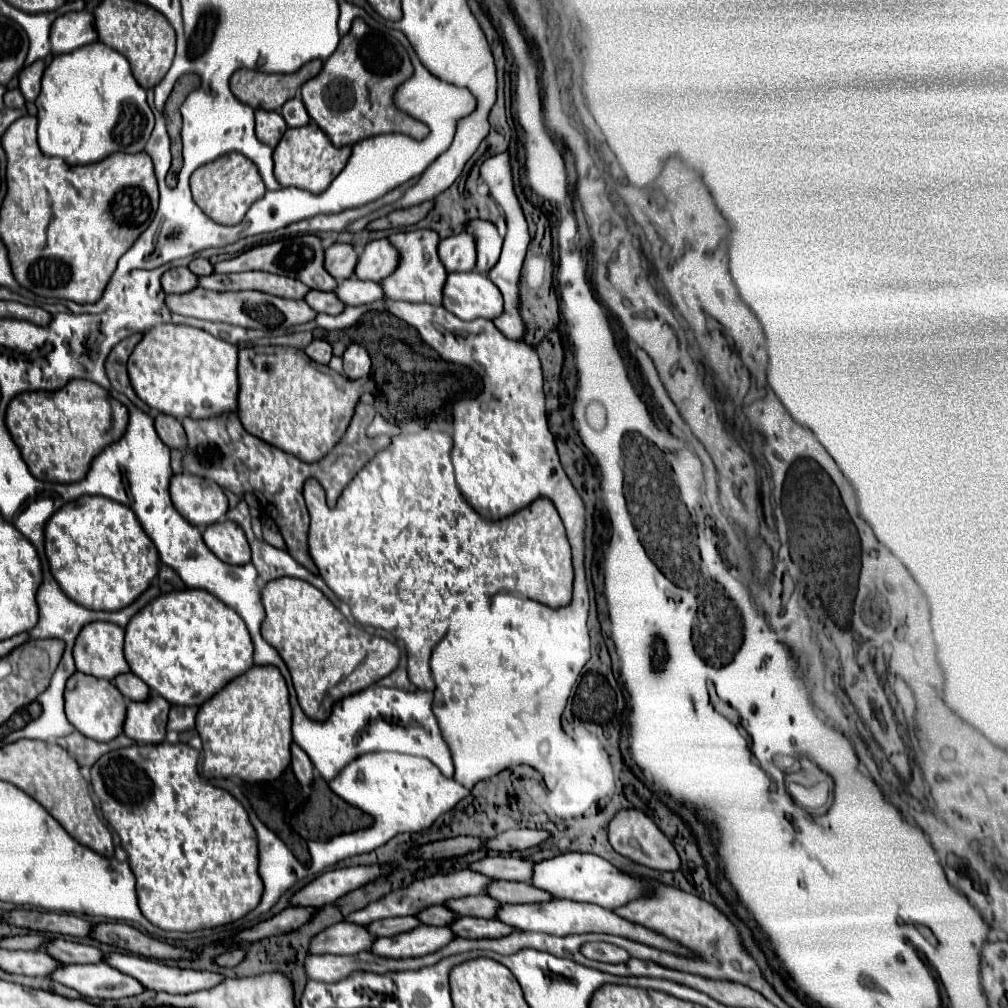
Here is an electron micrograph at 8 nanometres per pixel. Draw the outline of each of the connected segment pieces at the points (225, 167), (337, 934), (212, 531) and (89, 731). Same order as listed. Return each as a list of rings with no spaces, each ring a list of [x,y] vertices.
[[[241,153],[221,155],[213,163],[207,163],[193,171],[191,175],[191,193],[201,211],[221,225],[237,225],[249,211],[249,207],[265,195],[263,179],[257,167]]]
[[[341,921],[325,931],[321,931],[311,941],[311,955],[335,953],[335,955],[355,955],[361,951],[369,951],[377,937],[369,933],[365,925]]]
[[[221,521],[203,531],[205,545],[229,565],[245,565],[251,561],[251,549],[243,529],[237,523]]]
[[[75,673],[67,681],[65,689],[65,713],[67,719],[75,725],[79,733],[85,737],[91,737],[95,741],[113,741],[115,737],[121,735],[123,723],[125,723],[125,709],[127,709],[127,699],[119,693],[119,689],[107,681],[107,679],[97,679],[85,673]]]

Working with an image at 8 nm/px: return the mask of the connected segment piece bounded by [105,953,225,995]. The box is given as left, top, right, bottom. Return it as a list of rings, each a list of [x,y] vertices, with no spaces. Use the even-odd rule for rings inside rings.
[[[111,953],[105,959],[105,963],[119,969],[121,973],[135,977],[147,989],[165,991],[171,995],[185,995],[185,993],[193,993],[201,989],[211,989],[213,985],[219,985],[225,979],[225,975],[221,973],[171,967],[159,961],[143,959],[139,955]]]

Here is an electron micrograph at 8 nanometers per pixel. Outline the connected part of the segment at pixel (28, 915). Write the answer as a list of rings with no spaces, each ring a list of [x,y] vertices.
[[[15,909],[5,915],[13,925],[27,927],[41,933],[53,933],[53,935],[69,935],[85,939],[93,931],[93,923],[79,919],[75,915],[59,915],[59,913],[45,913],[45,911],[25,911]]]

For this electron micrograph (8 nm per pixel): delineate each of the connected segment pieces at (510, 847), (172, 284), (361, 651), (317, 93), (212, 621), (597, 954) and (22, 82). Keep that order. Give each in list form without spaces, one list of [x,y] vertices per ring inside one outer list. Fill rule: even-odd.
[[[513,829],[513,831],[505,831],[505,833],[497,835],[497,837],[489,837],[487,849],[495,849],[495,851],[501,851],[501,853],[507,853],[507,851],[523,851],[523,849],[531,849],[535,845],[541,845],[549,837],[551,837],[549,831]]]
[[[175,267],[163,275],[161,285],[165,293],[189,293],[197,287],[197,275],[193,275],[187,267]]]
[[[283,577],[267,583],[263,589],[263,605],[267,617],[261,633],[283,657],[289,667],[299,705],[305,715],[315,721],[327,721],[339,699],[375,685],[399,665],[401,649],[397,645],[351,623],[319,589],[311,587],[307,581]]]
[[[355,19],[353,29],[341,39],[337,51],[325,61],[323,71],[315,79],[309,79],[303,85],[301,95],[309,117],[329,135],[335,147],[353,145],[361,139],[381,133],[405,133],[413,139],[425,139],[429,127],[413,119],[411,115],[399,111],[393,103],[393,95],[397,87],[403,81],[407,81],[411,75],[413,75],[413,63],[405,47],[387,33],[385,39],[377,37],[363,19]],[[337,77],[345,77],[353,83],[353,107],[347,107],[343,115],[331,113],[331,109],[323,101],[323,89],[327,87],[327,83],[335,81]]]
[[[201,589],[173,591],[151,601],[125,627],[125,657],[131,671],[143,679],[151,691],[175,705],[203,705],[227,683],[249,671],[253,663],[253,641],[245,621],[215,595]]]
[[[587,943],[583,947],[583,955],[603,963],[625,963],[631,959],[629,953],[625,953],[625,949],[609,943]]]
[[[35,61],[19,73],[19,89],[27,101],[35,101],[41,89],[41,75],[45,71],[45,61]]]

